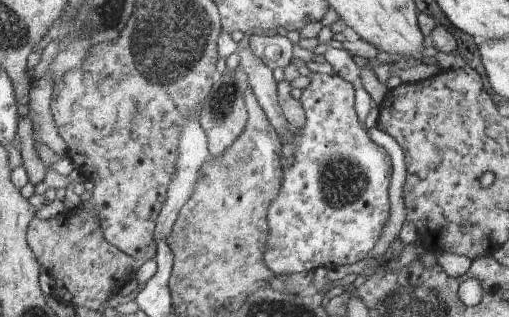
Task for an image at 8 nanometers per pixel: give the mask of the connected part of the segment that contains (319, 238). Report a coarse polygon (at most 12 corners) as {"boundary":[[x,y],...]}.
{"boundary":[[312,72],[269,212],[281,278],[362,260],[390,156],[354,86]]}

